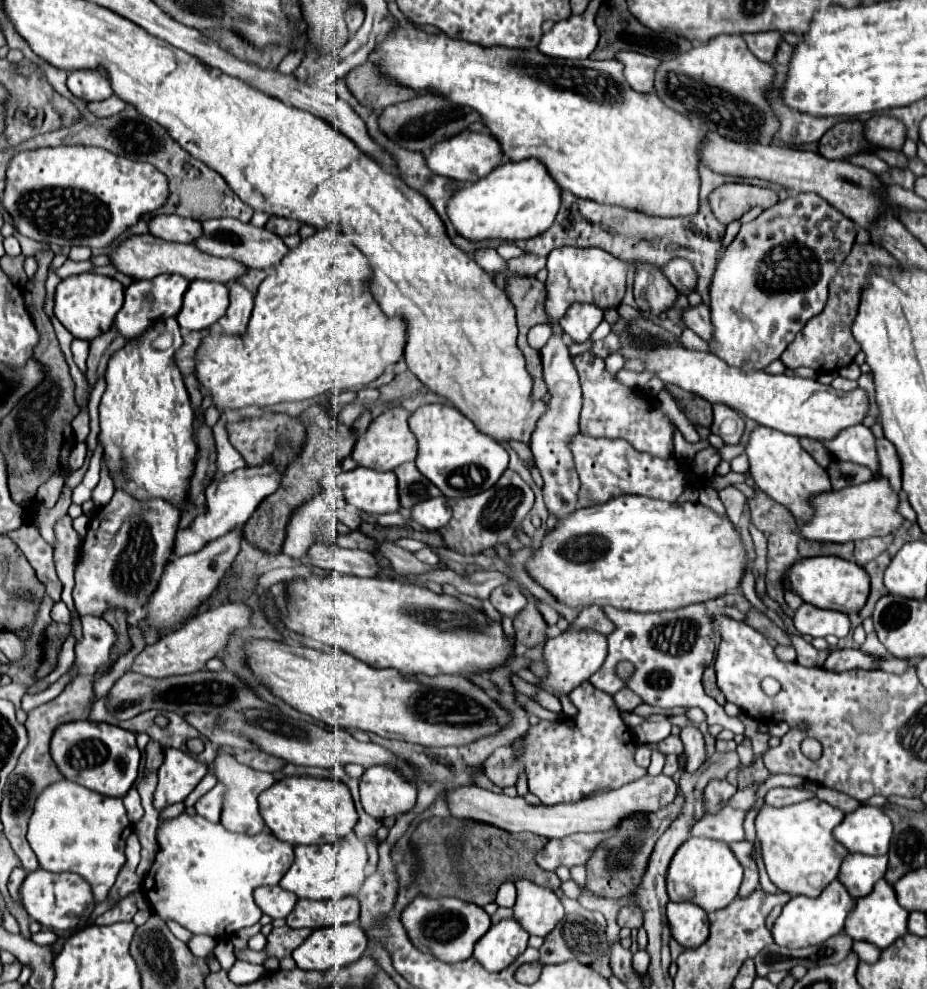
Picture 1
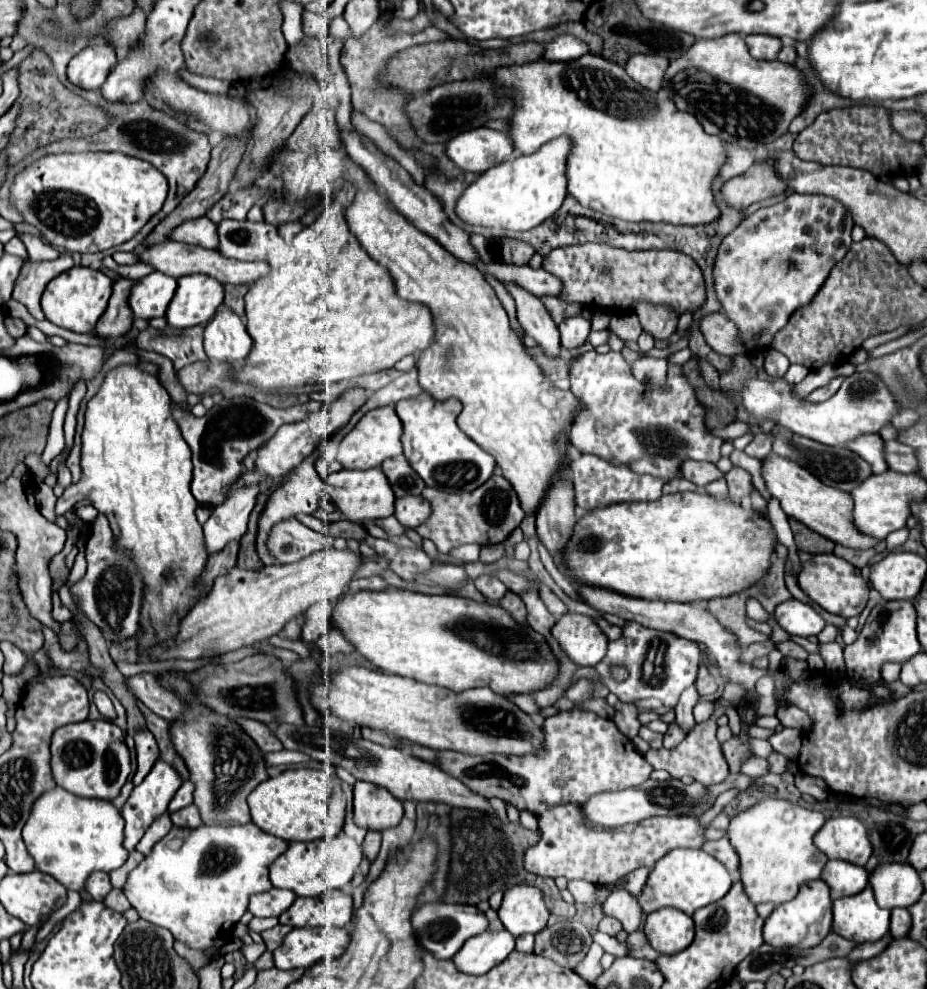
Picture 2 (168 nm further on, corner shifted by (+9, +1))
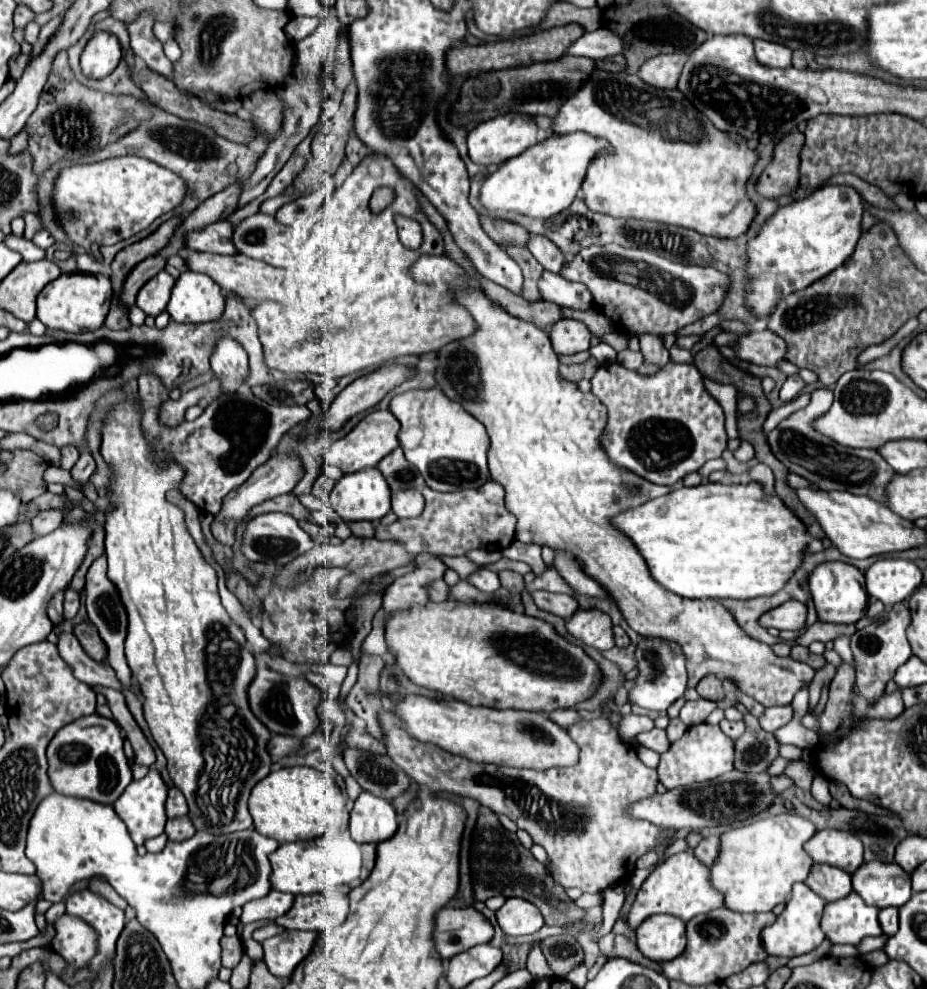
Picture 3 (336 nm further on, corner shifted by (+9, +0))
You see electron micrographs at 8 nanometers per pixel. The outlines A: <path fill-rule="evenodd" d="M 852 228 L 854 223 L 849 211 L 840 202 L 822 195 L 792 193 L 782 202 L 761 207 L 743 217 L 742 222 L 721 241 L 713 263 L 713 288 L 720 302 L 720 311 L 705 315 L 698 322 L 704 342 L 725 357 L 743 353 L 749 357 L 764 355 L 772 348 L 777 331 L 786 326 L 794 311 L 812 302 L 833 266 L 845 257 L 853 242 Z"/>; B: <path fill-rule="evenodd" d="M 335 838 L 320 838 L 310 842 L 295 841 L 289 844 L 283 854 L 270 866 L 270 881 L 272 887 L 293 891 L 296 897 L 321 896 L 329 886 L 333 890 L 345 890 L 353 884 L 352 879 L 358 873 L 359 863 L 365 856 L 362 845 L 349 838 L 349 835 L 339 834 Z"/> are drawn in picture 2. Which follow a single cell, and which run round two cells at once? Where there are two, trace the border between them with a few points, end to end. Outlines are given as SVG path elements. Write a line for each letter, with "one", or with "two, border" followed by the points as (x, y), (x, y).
A: two, border (719, 311), (734, 323), (737, 331), (737, 342), (744, 352)
B: one

